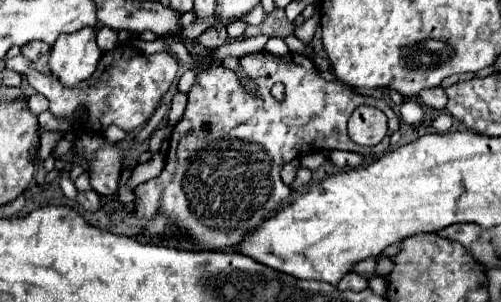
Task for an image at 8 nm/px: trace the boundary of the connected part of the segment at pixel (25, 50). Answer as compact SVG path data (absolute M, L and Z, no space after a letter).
M32 41L32 43L28 43L28 45L24 45L22 47L22 55L24 57L28 57L30 61L36 61L36 59L40 59L42 55L46 55L50 51L50 45L48 43L44 43L44 41Z

